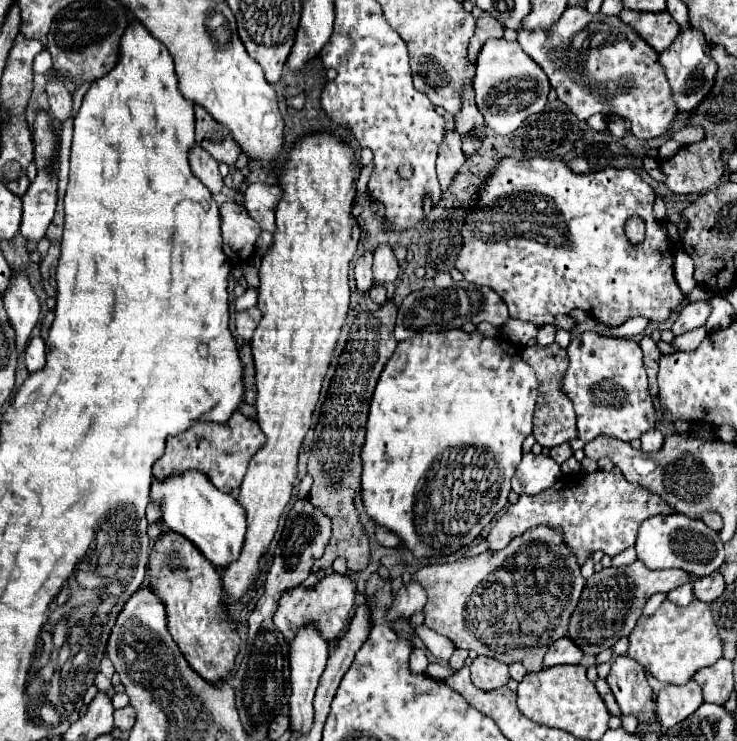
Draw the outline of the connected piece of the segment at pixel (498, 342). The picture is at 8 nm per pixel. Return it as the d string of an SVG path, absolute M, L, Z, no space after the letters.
M451 329L451 331L439 331L439 333L419 333L411 339L405 339L405 341L399 341L395 353L391 355L391 359L387 361L381 377L379 377L379 383L375 387L375 393L373 393L373 399L371 399L371 409L369 409L369 419L367 419L367 439L365 439L365 447L363 447L363 453L361 453L361 459L363 459L363 477L361 477L361 485L363 485L363 491L361 491L361 497L363 497L363 503L365 503L365 509L367 509L367 515L373 517L379 525L395 531L401 539L403 539L403 545L405 549L409 549L415 557L447 557L451 553L455 553L459 547L463 545L469 545L481 531L485 525L491 523L491 519L507 505L507 495L511 491L511 477L515 473L515 467L517 463L521 461L521 443L527 435L531 435L531 427L533 427L533 409L535 409L535 403L537 403L537 379L533 375L533 369L521 359L521 347L511 343L511 341L505 341L505 337L485 337L481 335L479 331L473 331L473 333L465 333L463 329Z

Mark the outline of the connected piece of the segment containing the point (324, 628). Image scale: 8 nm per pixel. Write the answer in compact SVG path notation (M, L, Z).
M329 573L327 579L321 579L313 591L307 589L305 585L299 585L297 589L285 593L279 601L279 609L273 617L273 623L285 635L287 641L291 641L295 637L297 629L305 623L315 623L319 627L319 631L323 633L323 637L327 641L333 641L347 629L351 615L353 615L353 607L355 607L355 583L353 583L353 579L349 579L349 575Z

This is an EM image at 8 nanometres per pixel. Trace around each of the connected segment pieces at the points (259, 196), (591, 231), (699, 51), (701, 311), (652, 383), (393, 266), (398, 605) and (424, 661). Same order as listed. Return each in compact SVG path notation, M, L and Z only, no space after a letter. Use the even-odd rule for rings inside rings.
M251 183L243 191L243 205L247 213L259 223L263 231L275 233L275 207L281 199L281 187L279 185L267 185L267 183Z
M501 157L485 177L471 205L471 215L461 227L463 247L455 267L471 283L493 289L509 307L513 319L529 321L537 327L555 325L557 329L575 331L573 309L591 311L607 327L619 327L631 317L647 317L663 323L683 303L685 295L673 279L673 255L663 225L653 215L655 193L633 169L603 169L595 173L573 173L569 165L555 159L513 159ZM639 215L645 221L645 239L633 245L625 235L629 217Z
M687 29L687 31L681 31L679 37L671 43L671 47L661 53L661 63L665 67L667 79L673 89L673 101L685 113L693 113L701 103L701 99L705 99L705 95L709 95L709 91L713 89L717 63L713 63L713 57L709 55L709 51L711 51L711 45L701 35L701 31Z
M695 301L683 307L683 311L679 313L677 321L673 323L673 333L675 335L683 335L691 329L697 329L701 325L705 325L707 317L711 315L711 303L709 301Z
M643 337L641 349L643 349L643 357L645 357L645 369L647 369L647 375L649 375L649 391L651 391L651 397L659 397L657 371L659 371L661 351L659 351L657 343L651 337Z
M381 243L377 249L375 249L375 263L373 263L373 275L375 275L375 281L385 285L385 283L393 283L399 275L399 263L393 255L393 247L387 245L387 243Z
M411 579L409 585L401 585L401 589L397 591L389 617L397 617L397 619L411 617L413 613L417 613L425 607L425 601L427 601L425 589L417 581Z
M415 648L409 659L409 666L412 673L424 673L428 664L429 661L424 651L422 649Z

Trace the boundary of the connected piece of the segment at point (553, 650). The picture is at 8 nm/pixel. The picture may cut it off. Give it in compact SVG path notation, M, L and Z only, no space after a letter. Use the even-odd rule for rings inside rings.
M563 637L563 639L557 639L557 641L549 647L549 651L545 653L545 659L543 659L543 667L565 665L565 663L575 665L575 663L581 661L581 657L583 657L583 653L577 651L575 643L573 643L571 639Z

